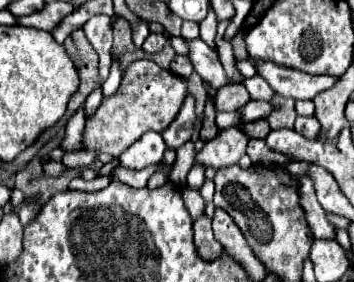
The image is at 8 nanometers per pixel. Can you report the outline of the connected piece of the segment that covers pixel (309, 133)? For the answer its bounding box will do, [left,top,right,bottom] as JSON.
[294,116,320,138]

